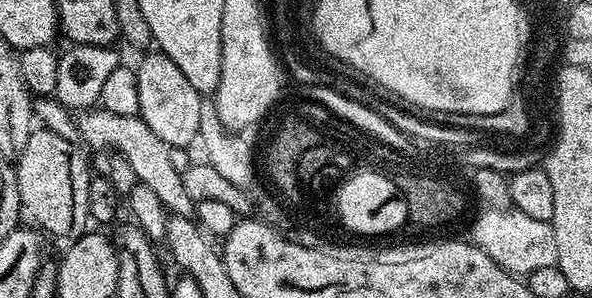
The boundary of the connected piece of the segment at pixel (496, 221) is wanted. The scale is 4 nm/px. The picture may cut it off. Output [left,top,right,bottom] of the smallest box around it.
[472,210,557,273]

